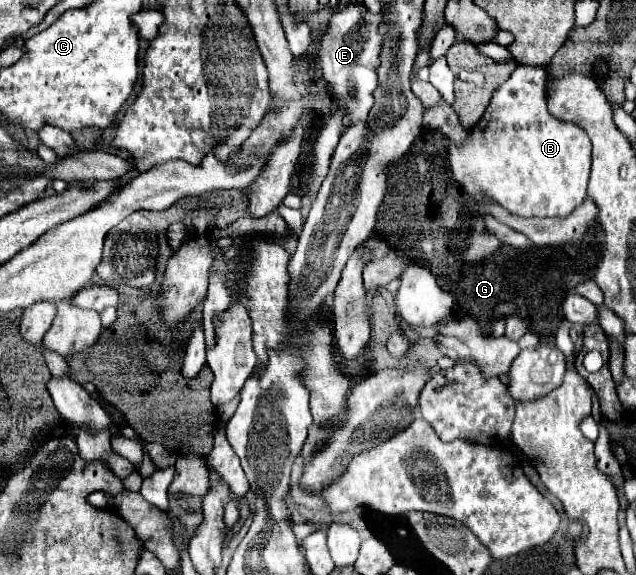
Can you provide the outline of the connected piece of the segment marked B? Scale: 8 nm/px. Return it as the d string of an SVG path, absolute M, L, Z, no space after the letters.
M518 66L512 76L508 78L508 82L504 82L504 86L500 86L496 90L496 94L492 96L492 102L488 104L484 116L480 118L480 122L470 130L470 136L462 142L462 146L448 146L448 158L450 158L450 168L452 168L452 176L454 180L462 186L462 190L466 190L468 194L472 194L476 200L482 200L484 196L492 198L494 202L498 202L500 206L504 206L508 212L516 214L516 216L524 216L524 218L532 218L532 216L568 216L584 198L586 198L586 186L588 186L588 178L590 178L590 140L588 136L584 136L584 130L580 130L580 126L576 124L566 124L566 122L560 122L556 120L548 108L546 108L546 78L548 78L548 72L546 72L546 66Z

